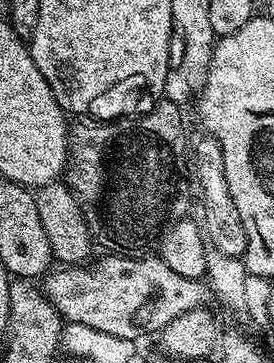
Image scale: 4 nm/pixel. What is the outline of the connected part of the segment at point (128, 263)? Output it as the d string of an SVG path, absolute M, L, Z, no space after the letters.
M158 255L103 256L91 266L67 266L46 275L44 293L64 321L91 326L93 330L139 342L150 332L162 332L169 322L173 322L173 318L185 314L185 310L202 308L208 303L209 288L202 279L181 278L181 274L169 270Z

